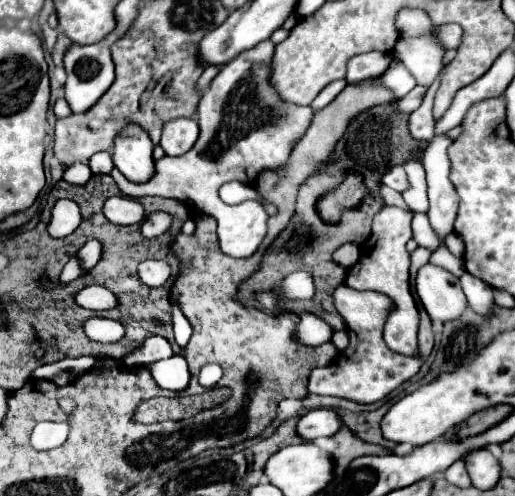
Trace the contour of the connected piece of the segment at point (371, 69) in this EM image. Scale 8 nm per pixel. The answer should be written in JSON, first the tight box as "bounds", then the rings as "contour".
{"bounds":[346,53,390,83],"contour":[[[364,53],[362,58],[358,60],[358,64],[362,65],[358,68],[358,71],[347,71],[346,79],[348,83],[355,83],[356,81],[362,81],[367,78],[376,77],[382,75],[382,71],[386,71],[388,63],[390,63],[390,57],[384,55],[384,53]]]}

